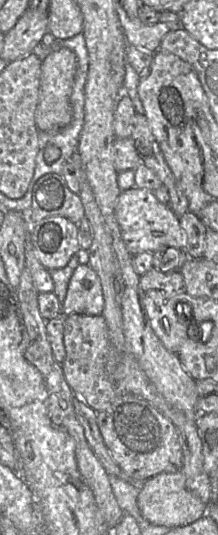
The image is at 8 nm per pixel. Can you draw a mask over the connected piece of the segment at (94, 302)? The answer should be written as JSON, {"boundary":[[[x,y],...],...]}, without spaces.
{"boundary":[[[80,264],[74,270],[61,304],[61,313],[101,315],[104,297],[99,277],[88,264]]]}

